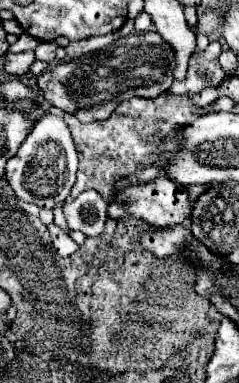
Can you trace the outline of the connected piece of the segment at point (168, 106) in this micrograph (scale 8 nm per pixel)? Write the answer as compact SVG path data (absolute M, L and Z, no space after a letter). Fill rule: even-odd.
M160 93L154 99L130 99L122 101L114 113L104 121L80 123L72 113L66 113L64 121L68 123L76 149L78 149L78 179L70 191L70 197L78 197L86 189L98 191L108 203L116 199L116 195L130 187L140 185L144 181L152 181L160 175L166 177L162 165L168 163L168 153L176 153L176 145L172 141L164 141L164 135L172 133L172 129L180 129L188 121L194 121L198 107L190 103L190 95L170 95ZM154 149L164 149L164 153L154 153ZM158 161L158 165L154 165Z

